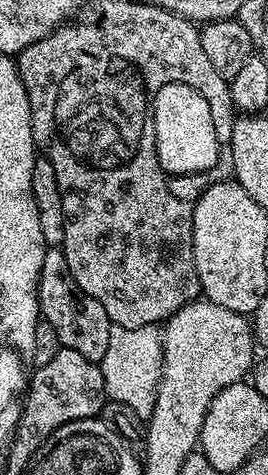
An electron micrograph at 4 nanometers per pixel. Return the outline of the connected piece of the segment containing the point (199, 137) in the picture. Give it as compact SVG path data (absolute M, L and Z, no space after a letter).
M195 84L193 86L171 86L171 88L165 88L163 92L161 92L161 96L159 96L159 106L157 106L157 112L151 112L151 114L155 114L155 118L147 118L149 122L151 122L151 126L155 128L155 160L157 160L157 164L163 168L163 172L167 174L167 176L171 176L171 178L175 178L175 180L181 180L181 178L203 178L203 182L205 182L205 176L203 174L209 174L209 172L213 172L213 170L217 170L217 166L221 164L221 134L217 132L217 124L215 124L215 114L213 114L213 106L211 106L211 102L207 100L207 96L203 94L203 90L199 90Z

